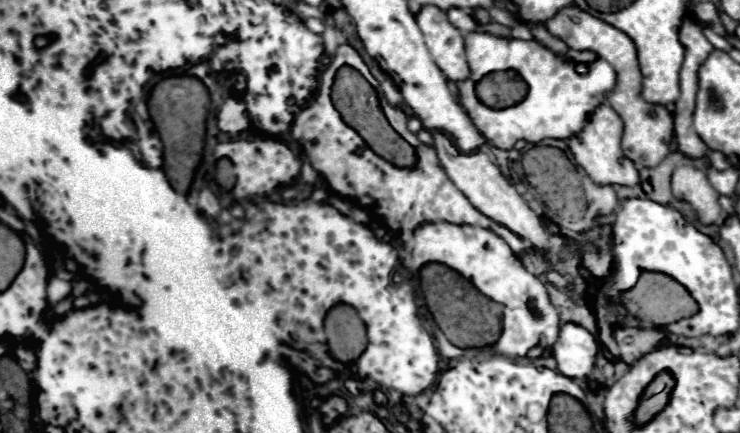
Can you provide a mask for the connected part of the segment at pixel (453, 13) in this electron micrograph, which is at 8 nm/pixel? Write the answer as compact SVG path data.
M452 8L452 10L448 10L448 18L450 18L450 22L452 22L458 30L462 30L462 32L474 32L474 30L478 28L478 24L474 22L474 18L472 18L466 10Z

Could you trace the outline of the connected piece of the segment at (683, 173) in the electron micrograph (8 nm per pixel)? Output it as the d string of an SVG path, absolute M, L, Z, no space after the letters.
M680 166L672 172L672 194L678 200L688 202L706 226L714 224L722 214L718 204L720 194L706 180L706 172L692 166Z

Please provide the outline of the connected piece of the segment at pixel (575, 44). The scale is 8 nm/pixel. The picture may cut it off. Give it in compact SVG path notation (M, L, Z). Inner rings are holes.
M566 6L558 14L554 14L554 18L550 18L546 22L546 28L552 34L564 34L564 40L570 48L592 50L596 56L608 60L618 70L616 72L618 84L608 94L608 102L618 112L618 116L624 120L622 150L624 150L626 158L630 158L634 164L640 164L640 166L646 166L646 168L658 166L672 148L674 132L672 132L672 124L660 124L662 116L656 110L656 106L650 104L650 102L644 102L644 98L640 96L642 74L638 70L638 58L636 58L634 42L630 42L630 38L626 38L626 34L622 34L618 28L614 28L614 26L610 26L610 24L606 24L606 22L574 8L574 6Z

